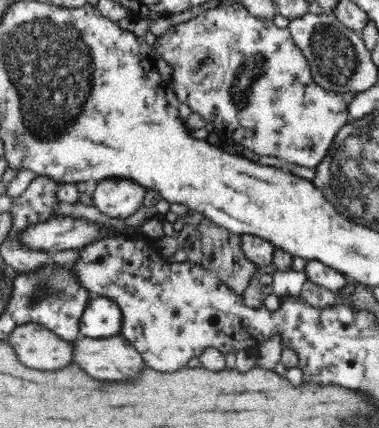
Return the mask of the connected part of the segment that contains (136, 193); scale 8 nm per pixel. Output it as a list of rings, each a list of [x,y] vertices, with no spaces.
[[[104,179],[94,190],[93,206],[112,218],[128,218],[142,208],[146,192],[130,179]]]

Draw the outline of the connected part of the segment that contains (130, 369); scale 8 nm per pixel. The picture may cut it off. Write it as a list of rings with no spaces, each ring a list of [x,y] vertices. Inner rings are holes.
[[[122,334],[107,339],[80,336],[72,345],[78,366],[96,380],[134,380],[144,370],[141,354]]]

